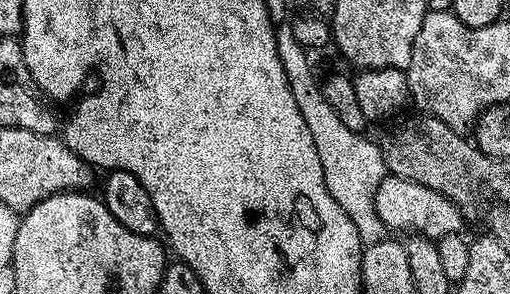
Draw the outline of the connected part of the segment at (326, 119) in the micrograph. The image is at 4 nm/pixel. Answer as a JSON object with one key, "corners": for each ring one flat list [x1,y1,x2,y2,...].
{"corners":[[282,24,276,30,276,52,280,52,280,60,284,64,284,72,288,76,288,84,292,88,292,96,296,96,296,108,300,108,300,116,304,116,304,124,308,124,308,132,312,132,312,141,316,144,316,152,320,152,320,168,324,168,324,184,328,184,328,192,352,216,352,222,360,232,363,243,381,242,388,231,378,215,378,189,386,177,383,147,365,138,365,133,347,128,340,120,338,113,324,100,320,78,314,75,314,66,310,63,311,55,302,47,300,40,292,36,289,24]]}

